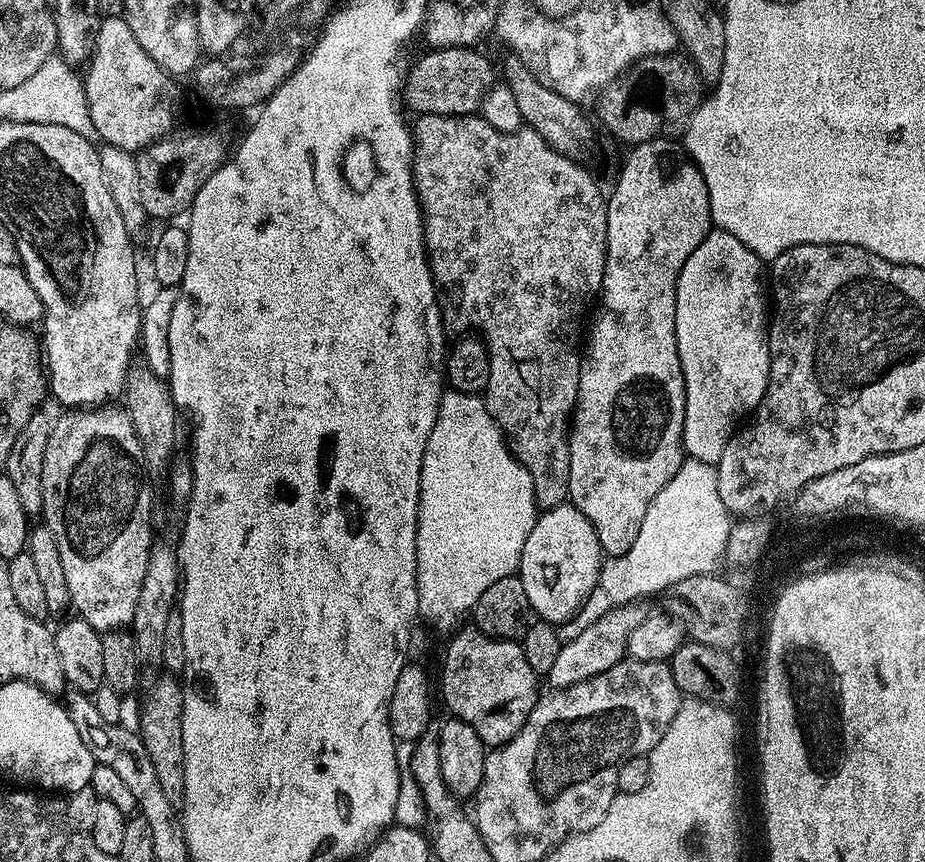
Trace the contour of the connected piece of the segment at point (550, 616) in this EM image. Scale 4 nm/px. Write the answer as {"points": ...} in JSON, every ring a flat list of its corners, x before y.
{"points":[[571,502,543,509,534,522,534,530,530,530,530,538,526,538,526,546,522,546,522,558,518,569,522,587,526,589,529,609,539,619,547,620,549,624,563,625,563,620,570,616,575,617,584,607,588,596,597,590,600,583,601,563,600,539,590,518,586,518,582,510,578,510]]}

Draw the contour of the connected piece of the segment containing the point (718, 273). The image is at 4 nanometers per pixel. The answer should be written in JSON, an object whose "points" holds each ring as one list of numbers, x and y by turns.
{"points":[[712,230,692,251,690,258,686,258,680,276,676,279,676,341,686,386,684,451,691,459,713,466,722,458,726,442,732,437,745,413,760,405,770,378,770,308,764,305,766,280,760,277,760,267,760,257,756,256,754,250,738,242,734,234]]}

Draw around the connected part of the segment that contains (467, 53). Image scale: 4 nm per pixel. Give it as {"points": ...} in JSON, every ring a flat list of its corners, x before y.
{"points":[[448,47,448,48,439,48,439,49,431,49,430,51,426,52,417,63,416,61,411,65,409,69,409,74,407,79,405,80,405,85,402,89,402,100,405,104,405,107,411,112,411,110,415,115,428,115,428,116,469,116,475,115,480,109,482,101,484,100,487,93,490,89,495,85,496,79,494,79,494,70,496,74,496,68,494,68,491,62,480,52,479,49,475,47]]}

